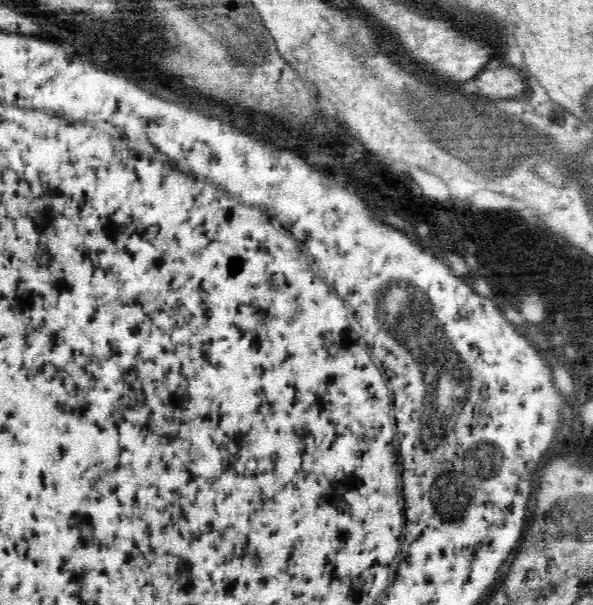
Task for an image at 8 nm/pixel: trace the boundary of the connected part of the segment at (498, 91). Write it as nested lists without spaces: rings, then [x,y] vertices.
[[[506,64],[496,70],[486,70],[476,76],[478,94],[482,99],[501,101],[522,96],[526,91],[524,79],[518,69]]]

